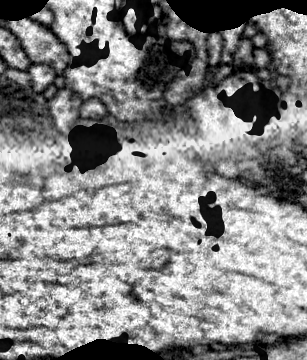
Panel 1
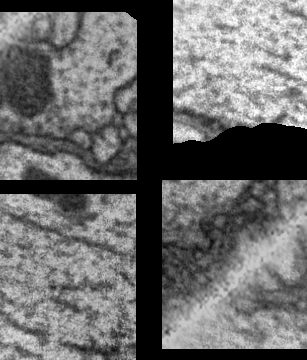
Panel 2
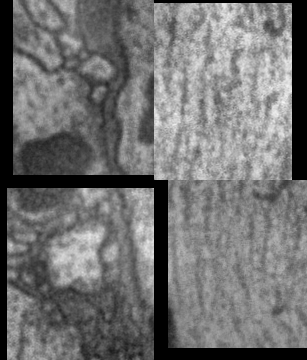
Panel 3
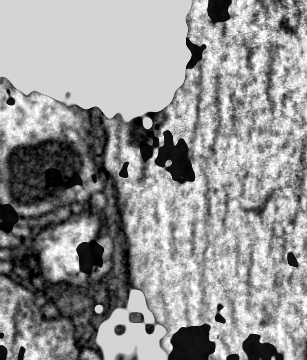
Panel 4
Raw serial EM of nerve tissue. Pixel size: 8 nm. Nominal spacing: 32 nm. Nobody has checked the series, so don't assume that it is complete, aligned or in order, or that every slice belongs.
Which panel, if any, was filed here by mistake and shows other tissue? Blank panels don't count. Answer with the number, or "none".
none

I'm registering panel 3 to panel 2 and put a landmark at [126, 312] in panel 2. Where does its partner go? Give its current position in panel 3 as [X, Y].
[229, 21]

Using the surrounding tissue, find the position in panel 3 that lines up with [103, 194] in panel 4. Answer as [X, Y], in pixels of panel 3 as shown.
[109, 201]

